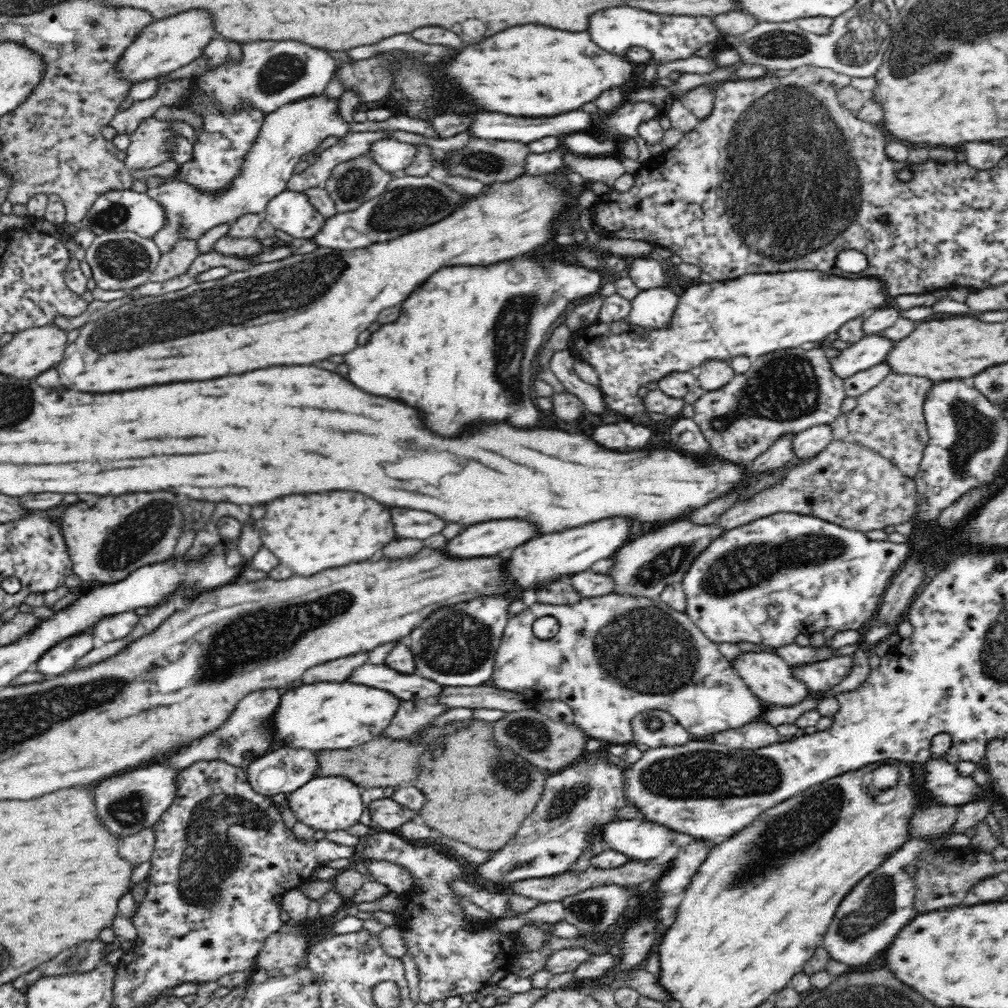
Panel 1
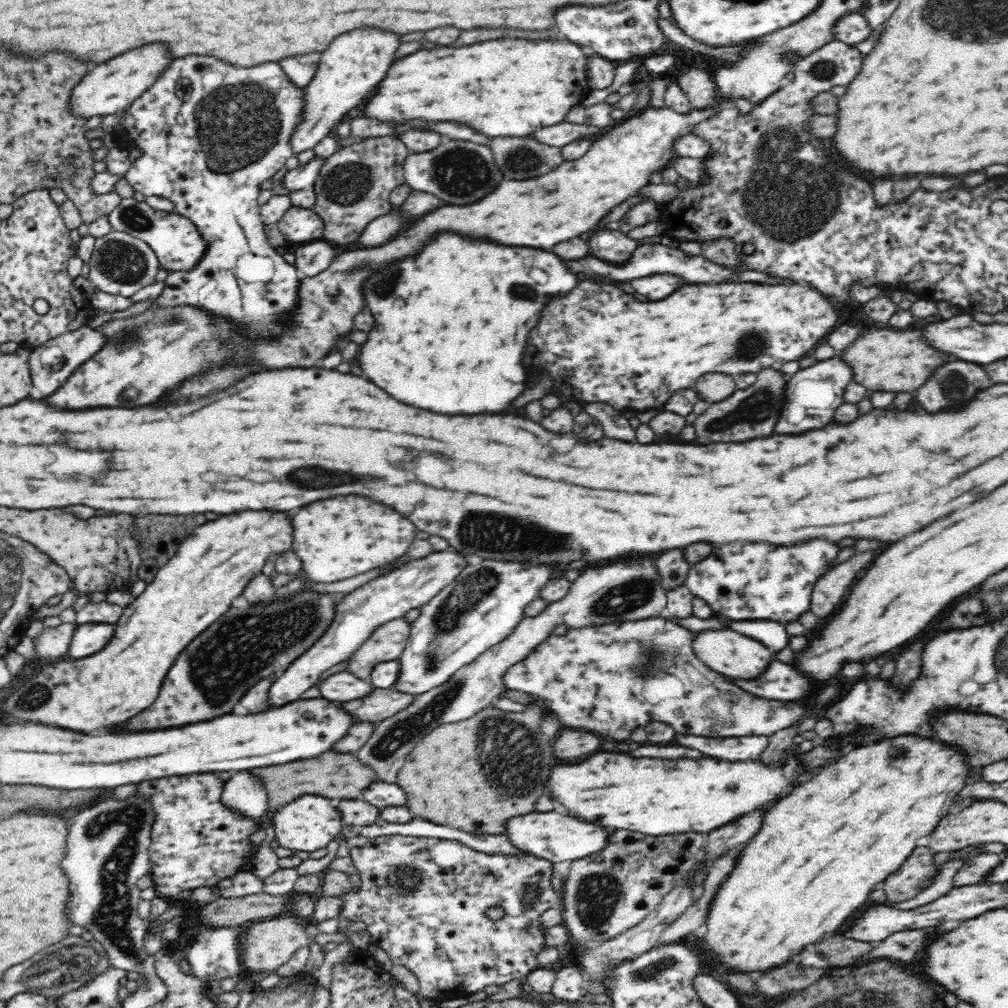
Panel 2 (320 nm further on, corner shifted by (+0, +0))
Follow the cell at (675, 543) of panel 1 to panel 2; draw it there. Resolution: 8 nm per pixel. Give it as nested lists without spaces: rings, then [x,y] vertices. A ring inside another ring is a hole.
[[[652,558],[583,569],[576,580],[571,582],[570,590],[564,598],[548,604],[536,616],[523,617],[512,630],[512,634],[508,634],[502,642],[484,650],[470,664],[459,668],[448,682],[427,693],[414,696],[414,700],[404,710],[375,723],[370,738],[355,752],[358,761],[376,772],[378,780],[396,782],[398,770],[404,766],[406,754],[412,750],[414,742],[420,742],[424,734],[438,728],[440,724],[466,720],[493,705],[507,690],[504,674],[507,674],[508,669],[534,653],[540,643],[554,635],[557,626],[564,624],[568,629],[583,629],[658,617],[665,614],[666,594],[667,591],[664,591],[662,585],[658,583],[656,565]]]

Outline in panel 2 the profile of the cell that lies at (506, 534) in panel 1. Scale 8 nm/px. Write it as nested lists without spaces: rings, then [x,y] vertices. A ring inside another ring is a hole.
[[[452,549],[446,551],[432,551],[428,556],[420,560],[412,560],[404,564],[402,568],[380,576],[358,586],[358,590],[352,590],[347,595],[340,597],[340,604],[336,606],[334,620],[328,624],[324,634],[318,638],[318,642],[306,650],[296,662],[292,662],[286,672],[272,682],[270,694],[268,694],[268,709],[275,709],[294,702],[319,682],[323,672],[336,666],[339,662],[348,660],[371,637],[371,634],[380,626],[395,618],[402,618],[409,610],[418,610],[427,605],[445,586],[448,586],[462,569],[470,564],[468,558]]]

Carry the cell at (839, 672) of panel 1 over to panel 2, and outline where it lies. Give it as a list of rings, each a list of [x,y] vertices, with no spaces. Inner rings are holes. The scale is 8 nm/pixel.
[[[776,660],[764,674],[754,680],[727,678],[727,682],[768,700],[798,700],[812,690],[810,682],[802,678],[802,674],[798,674],[792,666]]]

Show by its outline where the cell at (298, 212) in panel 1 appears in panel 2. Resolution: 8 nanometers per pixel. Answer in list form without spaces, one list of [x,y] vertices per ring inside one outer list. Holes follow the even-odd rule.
[[[291,206],[277,223],[288,242],[323,240],[324,221],[312,209]]]

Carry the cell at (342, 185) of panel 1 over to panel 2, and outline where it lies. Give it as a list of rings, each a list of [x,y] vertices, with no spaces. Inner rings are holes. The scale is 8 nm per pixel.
[[[369,137],[339,149],[322,160],[318,178],[312,186],[316,200],[311,208],[324,221],[323,240],[336,246],[356,242],[361,237],[363,230],[375,221],[376,218],[383,217],[391,211],[391,193],[405,182],[404,161],[411,152],[399,137]]]

